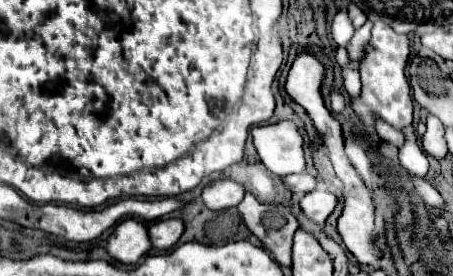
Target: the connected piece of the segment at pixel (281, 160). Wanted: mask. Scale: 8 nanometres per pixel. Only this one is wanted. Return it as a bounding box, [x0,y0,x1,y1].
[251,121,305,177]

